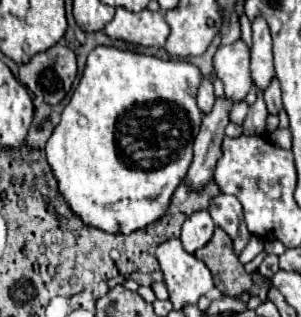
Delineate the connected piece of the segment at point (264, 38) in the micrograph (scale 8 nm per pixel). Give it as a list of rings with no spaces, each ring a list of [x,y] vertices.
[[[256,18],[252,22],[252,78],[256,90],[264,92],[268,88],[268,82],[274,78],[274,66],[272,66],[272,38],[270,30],[264,18]]]

